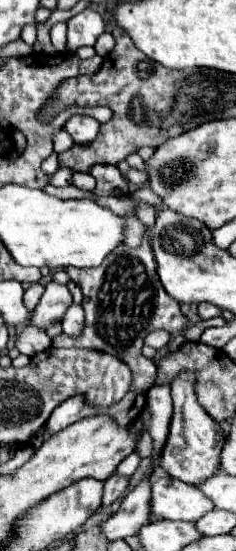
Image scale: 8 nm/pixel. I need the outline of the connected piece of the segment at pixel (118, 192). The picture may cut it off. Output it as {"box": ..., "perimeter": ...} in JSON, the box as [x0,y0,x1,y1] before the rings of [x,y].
{"box":[90,166,128,196],"perimeter":[[[92,166],[90,174],[96,178],[96,188],[92,194],[96,196],[128,196],[128,182],[122,178],[116,166]]]}

